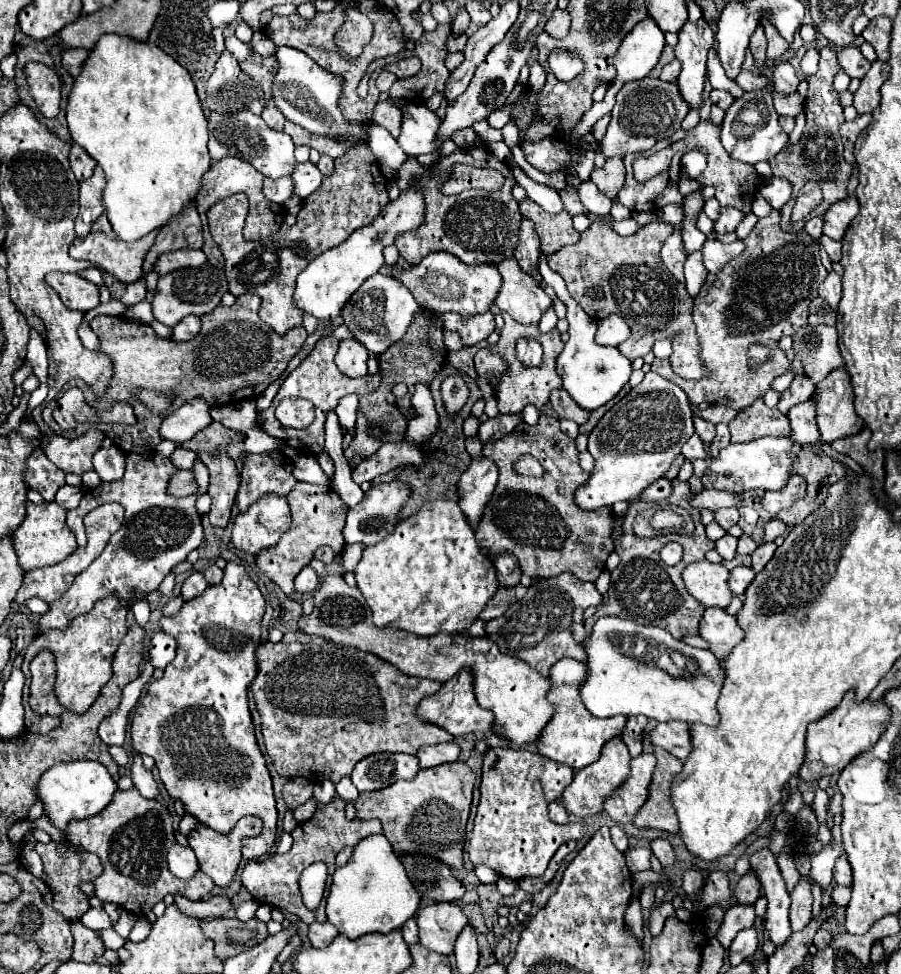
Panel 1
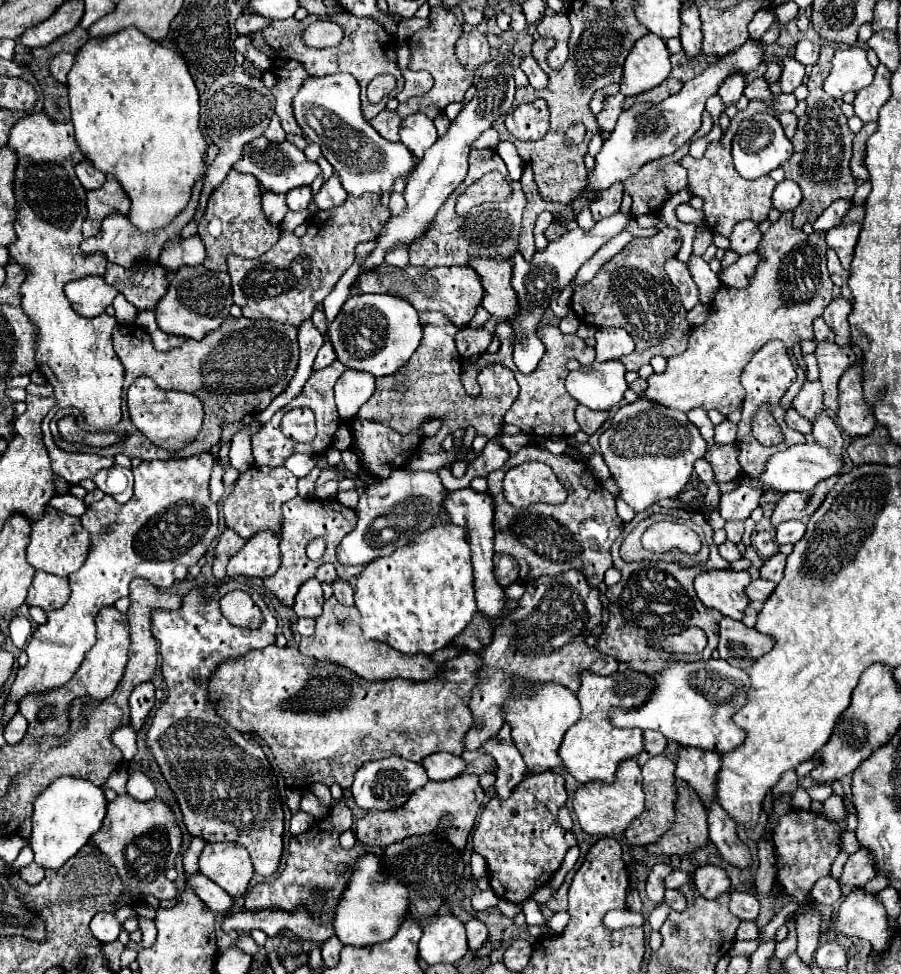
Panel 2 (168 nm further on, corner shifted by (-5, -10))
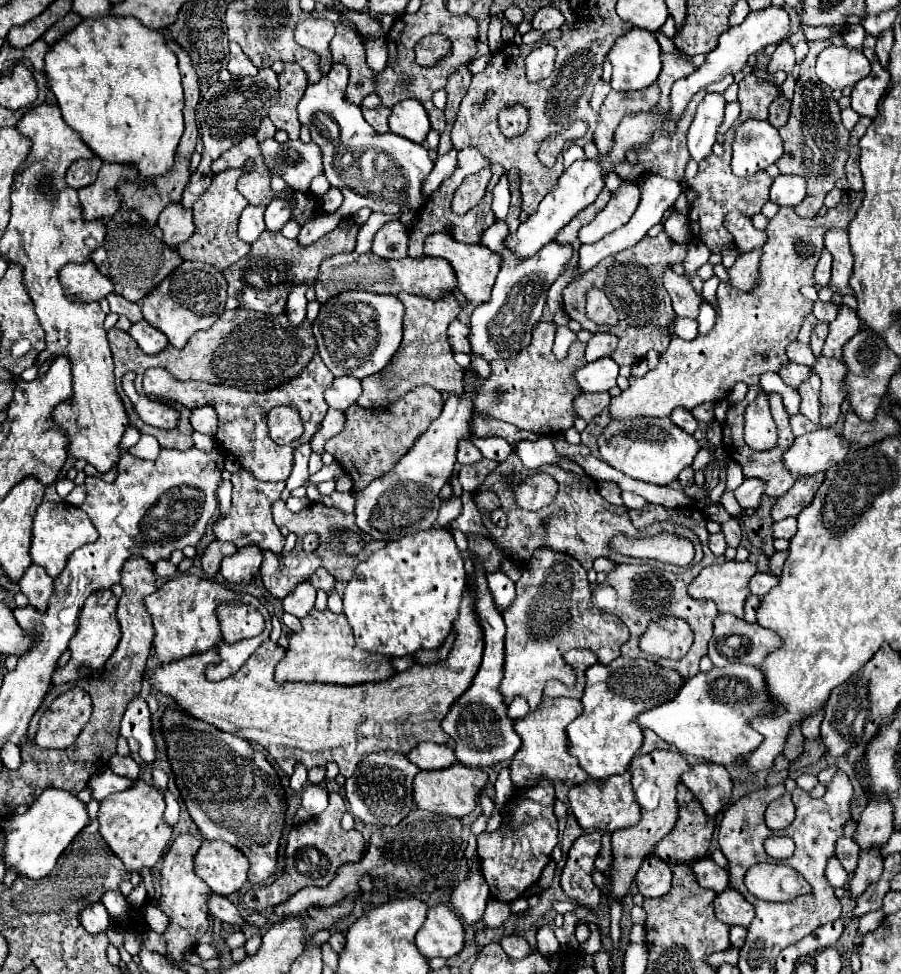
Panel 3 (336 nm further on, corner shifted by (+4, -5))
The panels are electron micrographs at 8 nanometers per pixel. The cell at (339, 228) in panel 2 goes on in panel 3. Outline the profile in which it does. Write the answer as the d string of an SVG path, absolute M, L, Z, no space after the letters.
M348 216L344 228L336 228L316 240L310 246L298 244L298 240L288 240L280 232L262 232L260 238L252 244L252 250L246 258L234 262L224 270L224 278L228 282L228 296L240 298L240 306L248 310L258 310L264 314L282 314L286 308L286 298L292 288L300 284L312 284L318 276L320 264L340 252L352 252L356 244L356 234L360 230L358 224Z

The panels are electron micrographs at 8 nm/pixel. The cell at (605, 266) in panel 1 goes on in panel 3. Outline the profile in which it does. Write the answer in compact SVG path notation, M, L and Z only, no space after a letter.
M660 232L656 238L644 236L638 244L604 258L596 268L582 274L578 280L568 284L564 288L564 312L580 322L584 330L592 332L592 320L586 316L586 294L590 288L600 288L606 292L608 300L614 304L618 312L618 326L614 328L614 334L620 338L618 350L614 350L612 360L616 364L636 364L640 362L648 350L664 352L670 344L668 328L674 320L674 310L670 304L670 296L666 294L662 286L662 274L664 270L674 264L682 262L686 258L686 246L678 246L668 238L666 232Z

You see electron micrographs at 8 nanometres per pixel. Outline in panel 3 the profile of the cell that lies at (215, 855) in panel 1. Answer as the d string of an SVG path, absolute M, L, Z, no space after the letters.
M204 840L194 856L194 870L212 892L230 896L244 886L248 860L238 848L222 840Z

